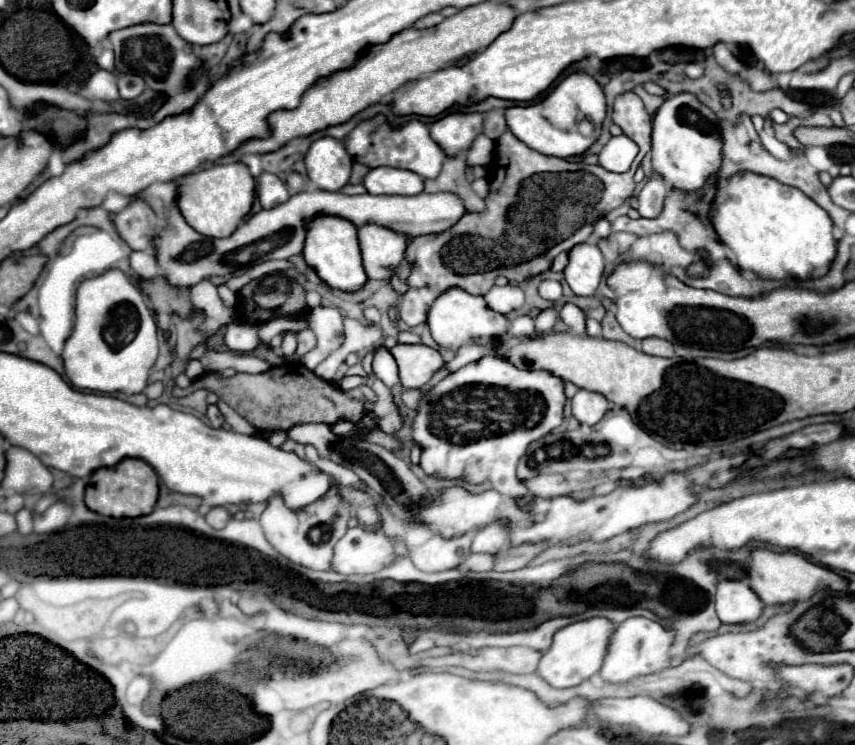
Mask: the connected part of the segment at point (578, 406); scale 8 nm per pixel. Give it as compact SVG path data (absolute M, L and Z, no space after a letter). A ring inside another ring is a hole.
M578 389L578 393L572 397L572 415L586 425L594 425L602 419L602 415L610 409L610 403L600 395L592 391Z

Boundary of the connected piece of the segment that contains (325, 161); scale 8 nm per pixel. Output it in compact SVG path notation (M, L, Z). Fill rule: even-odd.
M320 137L310 145L304 165L310 181L318 189L340 191L340 187L344 187L350 179L352 157L342 141L334 137Z

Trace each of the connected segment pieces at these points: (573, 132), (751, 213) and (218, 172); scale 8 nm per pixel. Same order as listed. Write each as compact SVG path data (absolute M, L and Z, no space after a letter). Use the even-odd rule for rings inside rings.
M574 71L564 77L544 101L508 107L504 109L504 117L514 137L530 149L542 155L576 157L596 141L596 129L600 129L606 117L606 99L596 79L592 79L586 71Z
M744 171L732 175L726 181L724 189L716 191L708 219L712 221L712 227L716 229L720 243L724 243L736 253L738 265L760 277L768 277L768 279L820 277L828 271L836 255L836 245L834 245L836 239L832 235L832 221L828 213L820 205L816 205L808 195L800 193L800 189L784 185L772 177L764 177L758 173Z
M216 163L214 167L200 169L196 173L190 173L188 177L182 177L176 185L176 201L182 217L188 221L190 227L194 227L198 233L206 237L228 237L248 215L254 199L254 177L250 175L248 167L242 163Z

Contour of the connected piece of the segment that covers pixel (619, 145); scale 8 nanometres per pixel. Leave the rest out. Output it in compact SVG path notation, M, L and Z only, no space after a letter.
M618 135L612 137L606 147L600 151L600 165L606 167L608 171L614 173L624 173L628 171L632 159L638 153L638 145L634 141L630 141L626 135Z

